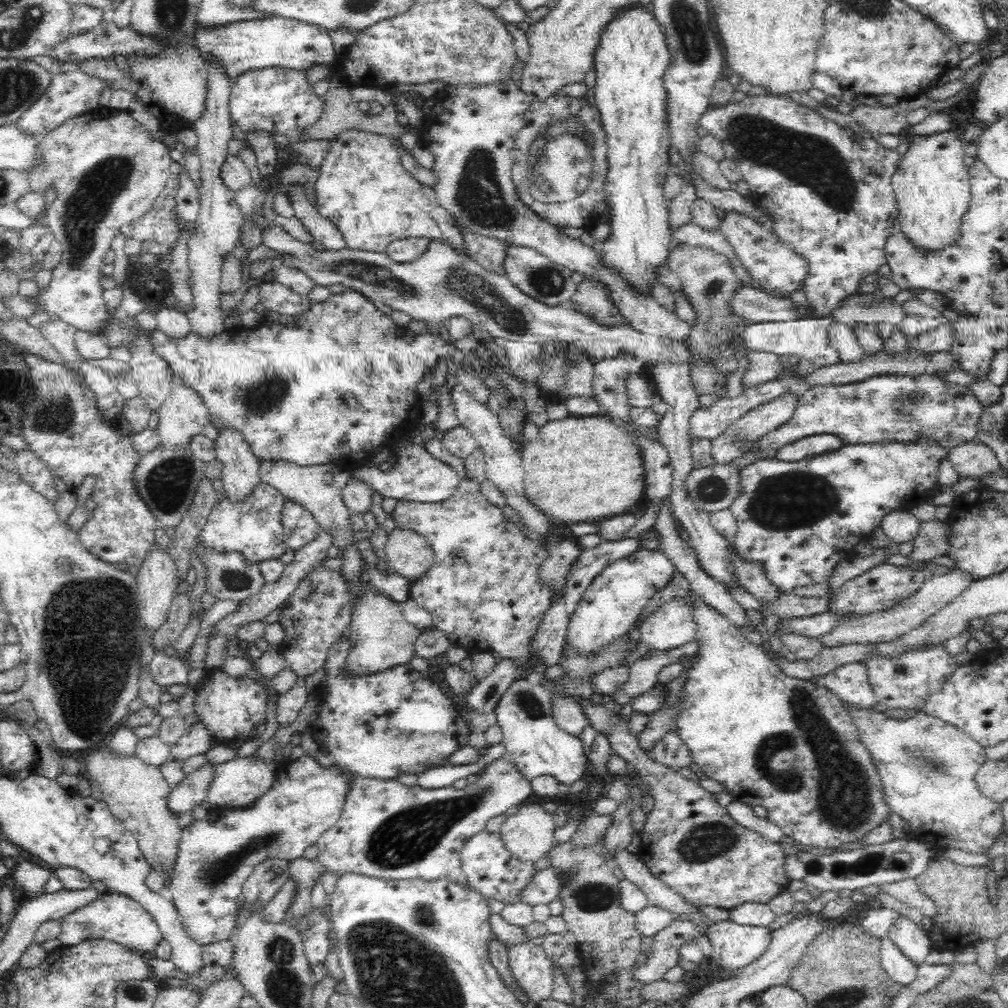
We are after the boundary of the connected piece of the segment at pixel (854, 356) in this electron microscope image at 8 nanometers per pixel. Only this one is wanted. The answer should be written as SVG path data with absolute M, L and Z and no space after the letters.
M832 323L828 330L828 340L838 353L838 363L840 364L856 363L866 356L856 333L843 324Z

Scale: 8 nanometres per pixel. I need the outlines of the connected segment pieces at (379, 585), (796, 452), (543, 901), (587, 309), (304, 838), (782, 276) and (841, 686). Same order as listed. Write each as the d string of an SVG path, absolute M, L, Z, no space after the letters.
M364 562L364 574L362 574L362 581L366 585L376 587L378 591L386 593L388 597L403 603L409 597L410 581L403 576L393 572L386 574L380 572L374 564Z
M831 434L807 436L781 446L774 456L778 462L800 462L820 456L844 446L840 439Z
M546 868L536 871L531 880L520 891L519 900L532 907L547 905L558 896L560 885L559 870Z
M584 279L578 284L577 292L571 299L578 312L592 318L603 327L627 325L605 293L600 283Z
M305 755L293 764L284 766L282 772L278 773L280 778L277 778L272 788L250 807L218 810L215 821L210 812L210 816L194 819L182 829L174 876L164 893L173 901L190 938L202 946L229 937L237 918L238 898L244 881L256 865L270 857L287 861L302 857L308 846L317 845L317 841L337 824L350 786L356 778L354 773L336 765L322 768L314 759Z
M728 212L722 218L719 230L750 272L759 291L760 288L763 288L762 292L768 293L770 296L782 294L782 297L786 297L797 289L803 289L804 278L808 275L807 262L782 245L767 227L762 226L746 214Z
M850 661L840 665L828 671L822 678L825 688L852 707L871 708L877 703L864 661Z

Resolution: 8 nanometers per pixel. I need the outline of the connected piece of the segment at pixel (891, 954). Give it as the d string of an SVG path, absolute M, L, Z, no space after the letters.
M887 935L880 937L882 939L882 968L883 971L890 976L891 983L902 984L902 986L910 986L917 978L917 966L906 958L894 946Z

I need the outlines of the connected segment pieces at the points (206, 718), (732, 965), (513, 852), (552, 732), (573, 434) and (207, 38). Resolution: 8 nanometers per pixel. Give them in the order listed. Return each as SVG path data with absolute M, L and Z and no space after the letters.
M220 669L206 672L203 680L207 678L211 678L211 681L206 685L204 682L194 710L196 718L200 718L210 730L214 741L221 741L222 744L232 742L242 735L248 736L254 725L265 722L267 694L258 681L246 676L232 678Z
M718 921L706 928L713 948L712 960L726 972L736 972L758 960L771 940L769 926L742 926Z
M526 805L514 809L505 818L500 841L512 858L534 864L555 843L556 828L553 816L541 805Z
M536 679L514 680L502 694L493 713L503 733L505 750L523 780L531 783L537 776L552 775L560 784L571 785L580 778L586 765L582 740L558 727L553 714L553 697Z
M603 413L585 417L567 416L560 420L549 420L540 428L540 438L523 443L520 452L525 470L524 493L544 516L551 521L580 522L593 524L614 514L624 514L630 506L636 506L645 497L645 472L642 448L624 427L615 425Z
M278 16L241 21L214 30L204 30L198 26L194 45L206 62L210 55L216 55L216 59L222 63L224 71L230 77L230 84L241 72L251 68L282 65L306 70L313 64L332 66L336 62L334 41L329 32L314 24Z

